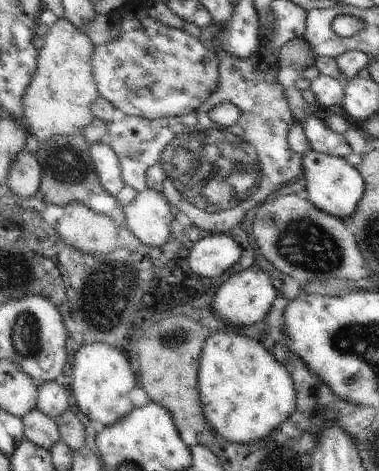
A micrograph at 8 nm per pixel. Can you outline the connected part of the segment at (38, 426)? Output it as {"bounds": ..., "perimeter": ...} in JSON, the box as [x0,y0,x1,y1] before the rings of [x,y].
{"bounds":[21,407,60,450],"perimeter":[[[34,407],[28,414],[21,418],[23,420],[23,433],[32,444],[40,448],[50,450],[60,439],[59,428],[55,419],[50,418]]]}

